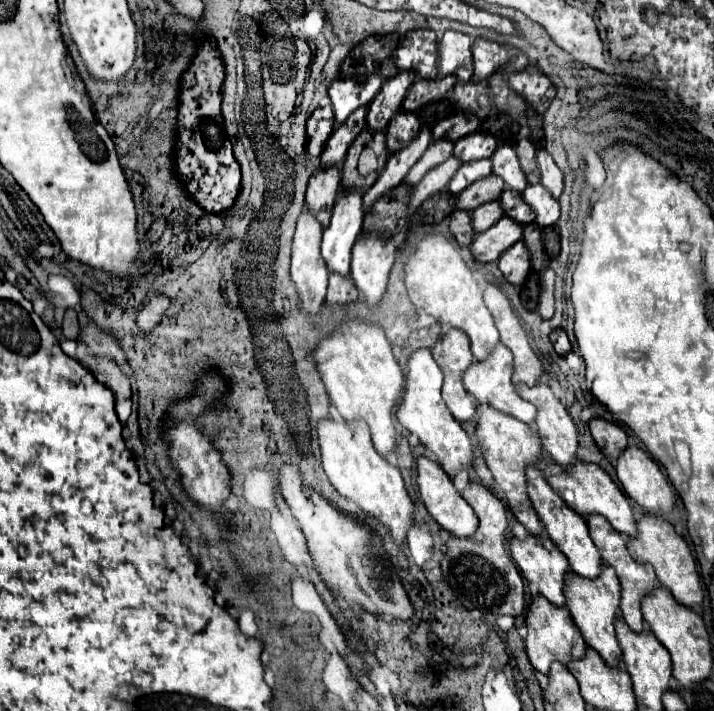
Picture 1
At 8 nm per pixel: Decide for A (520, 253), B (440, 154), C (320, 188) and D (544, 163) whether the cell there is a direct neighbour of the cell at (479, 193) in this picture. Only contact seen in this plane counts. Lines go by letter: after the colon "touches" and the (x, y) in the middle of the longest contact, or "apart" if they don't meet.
A: apart
B: apart
C: apart
D: apart

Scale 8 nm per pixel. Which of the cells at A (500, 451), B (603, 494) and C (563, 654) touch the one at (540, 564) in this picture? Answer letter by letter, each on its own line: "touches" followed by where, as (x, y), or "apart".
A: touches (537, 535)
B: apart
C: touches (550, 601)

